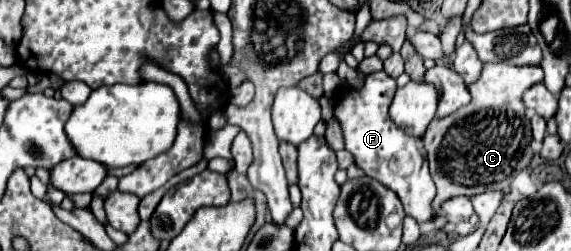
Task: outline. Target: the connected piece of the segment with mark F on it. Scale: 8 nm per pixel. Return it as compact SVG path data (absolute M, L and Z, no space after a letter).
M383 70L367 74L361 88L347 88L341 92L339 100L333 104L333 114L343 130L345 150L353 154L355 164L369 178L391 188L399 196L405 214L421 224L435 218L435 210L431 206L435 198L435 184L429 174L423 140L409 136L389 118L389 106L395 90L395 78Z

